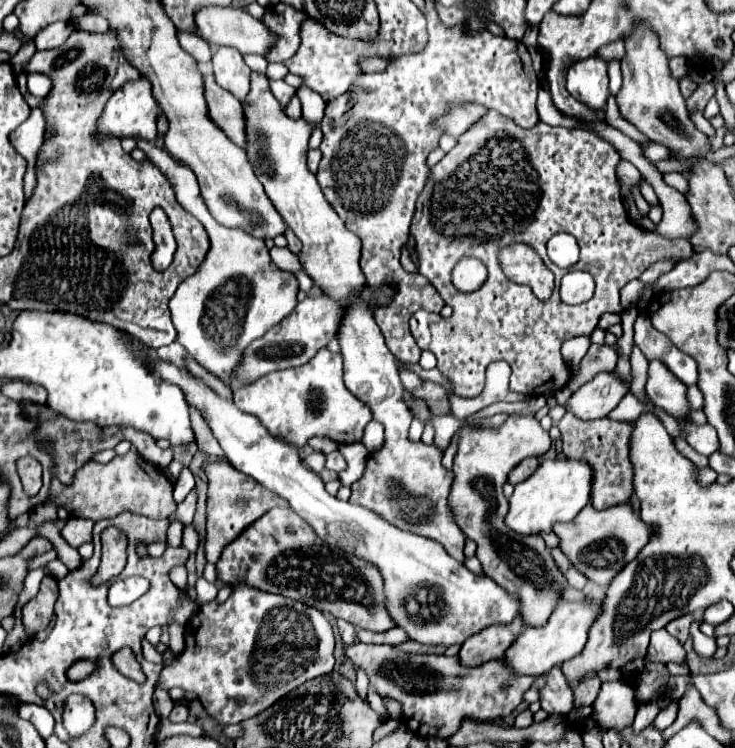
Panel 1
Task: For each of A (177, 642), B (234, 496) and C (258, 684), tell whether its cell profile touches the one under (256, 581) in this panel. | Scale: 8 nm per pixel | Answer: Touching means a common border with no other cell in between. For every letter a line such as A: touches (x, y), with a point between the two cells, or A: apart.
A: apart
B: touches (253, 522)
C: touches (282, 595)

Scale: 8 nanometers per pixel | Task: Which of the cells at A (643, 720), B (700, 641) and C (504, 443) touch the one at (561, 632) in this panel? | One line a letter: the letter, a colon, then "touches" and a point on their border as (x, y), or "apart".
A: apart
B: apart
C: touches (548, 618)

